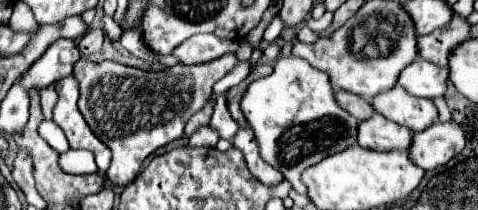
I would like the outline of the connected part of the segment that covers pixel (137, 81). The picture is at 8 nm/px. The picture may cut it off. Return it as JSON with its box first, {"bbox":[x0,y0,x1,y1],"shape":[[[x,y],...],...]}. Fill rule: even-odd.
{"bbox":[74,54,238,186],"shape":[[[226,54],[206,64],[176,64],[164,70],[140,70],[118,62],[92,62],[82,56],[74,66],[80,82],[78,108],[94,134],[112,150],[112,162],[106,178],[112,186],[130,184],[140,172],[142,162],[158,148],[182,138],[188,118],[208,102],[212,86],[238,66],[236,54]],[[92,96],[92,104],[90,104]]]}

